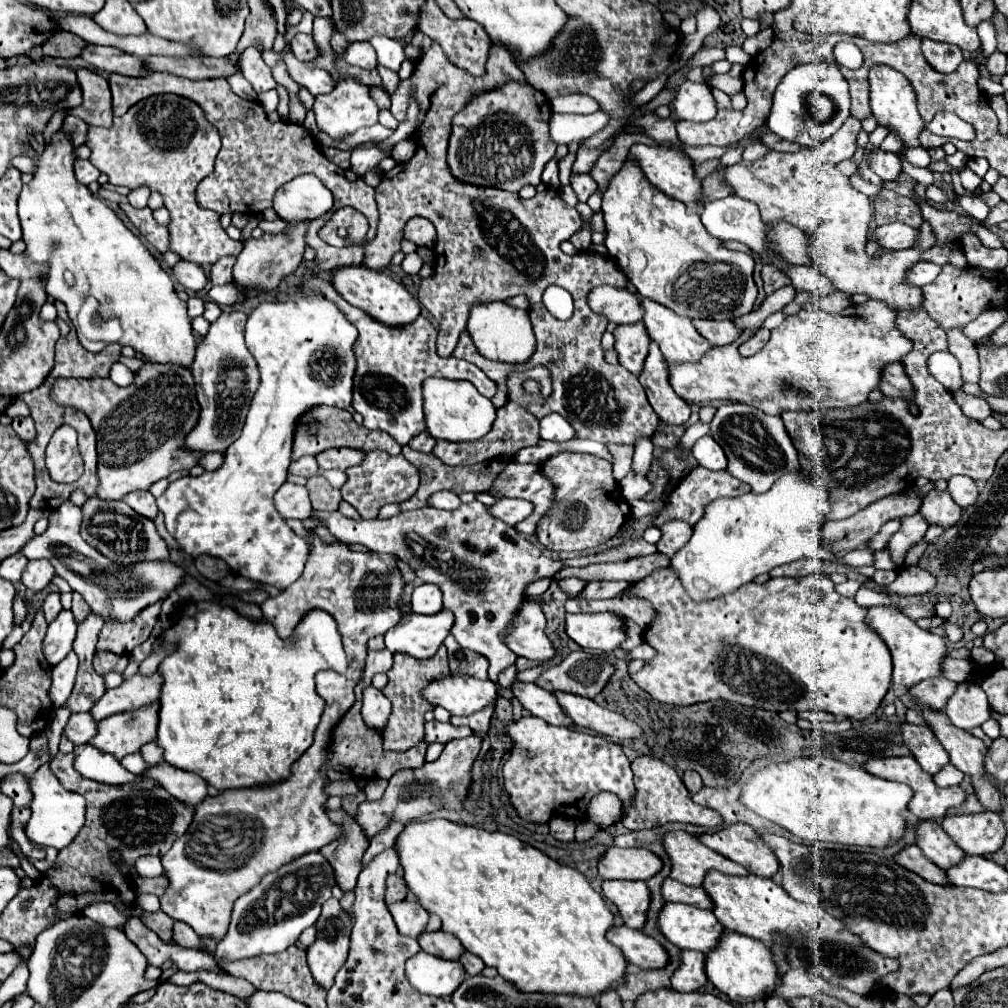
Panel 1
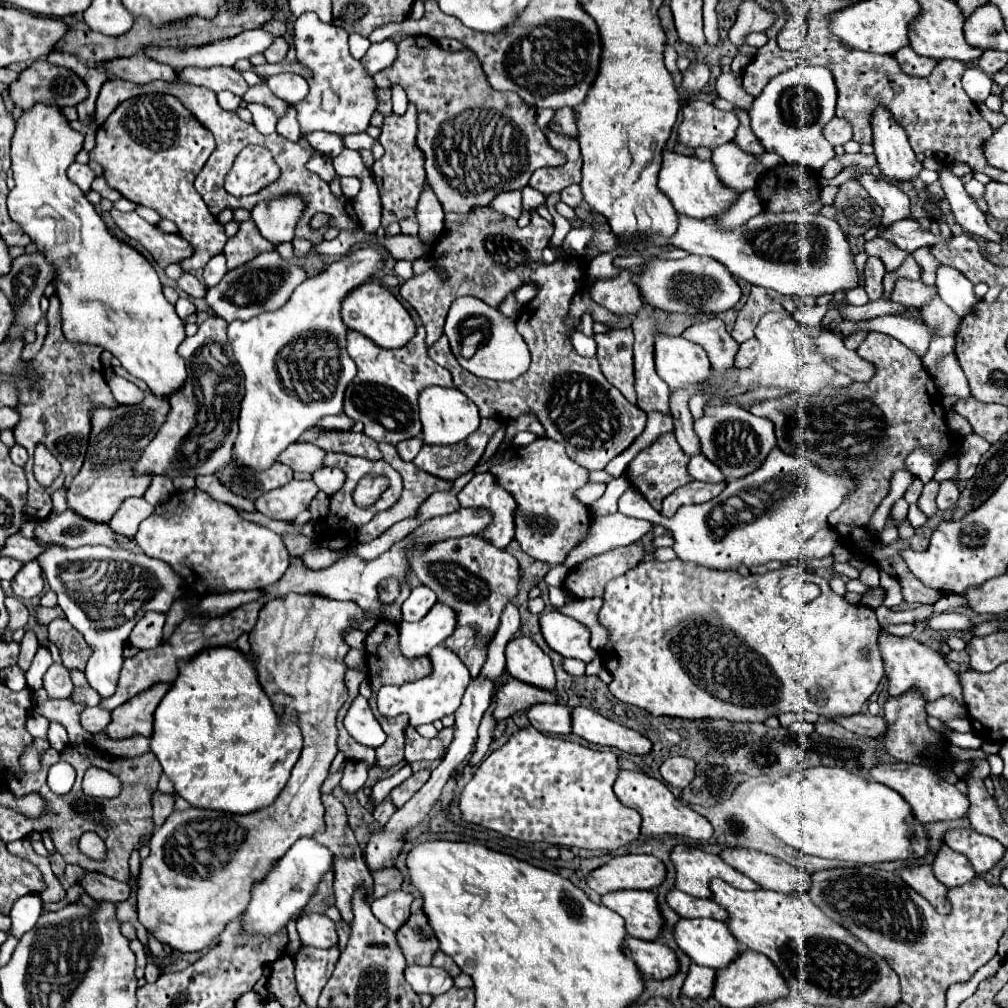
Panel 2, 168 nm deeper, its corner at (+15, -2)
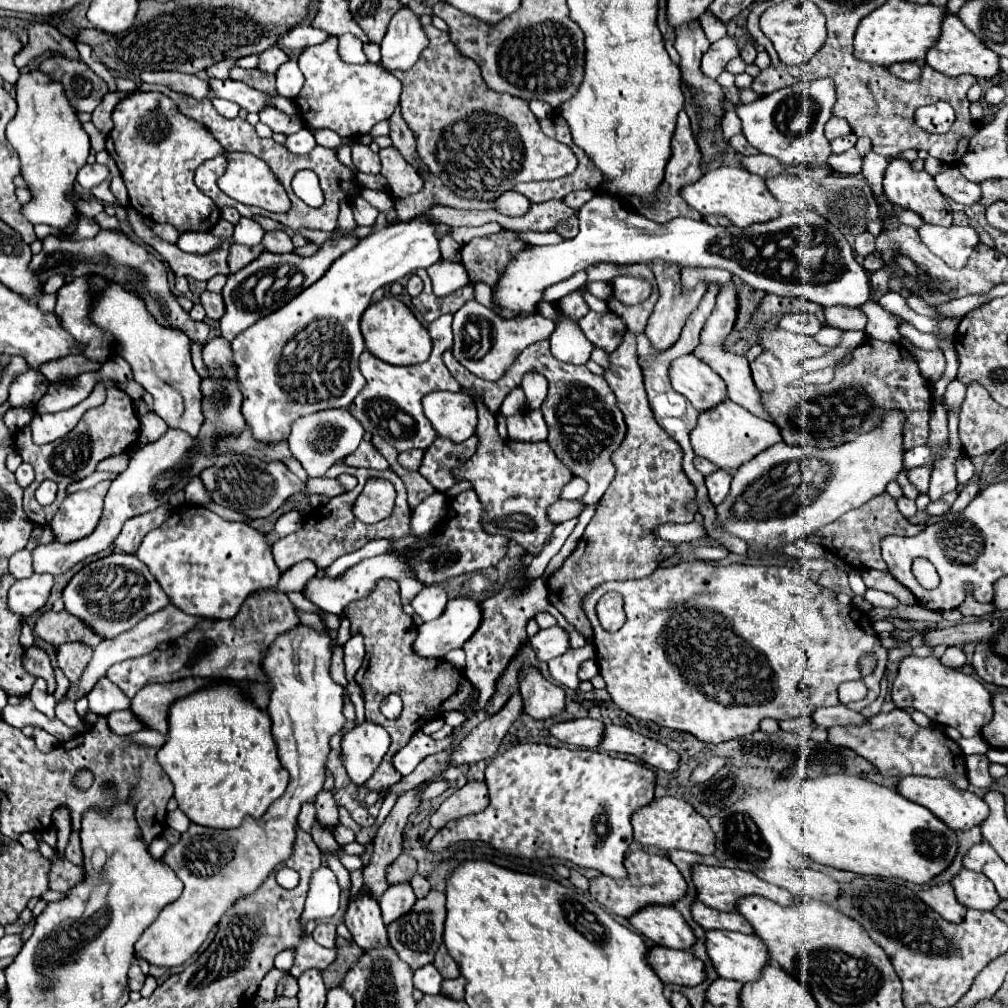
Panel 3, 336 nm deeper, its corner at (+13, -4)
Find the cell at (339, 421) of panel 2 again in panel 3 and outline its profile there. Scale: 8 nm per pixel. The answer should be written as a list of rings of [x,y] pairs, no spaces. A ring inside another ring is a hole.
[[[326,409],[318,413],[310,413],[304,417],[298,417],[292,423],[290,437],[288,437],[288,449],[294,459],[300,461],[308,477],[324,477],[330,465],[346,459],[346,455],[354,453],[364,437],[364,429],[350,415],[348,409]]]

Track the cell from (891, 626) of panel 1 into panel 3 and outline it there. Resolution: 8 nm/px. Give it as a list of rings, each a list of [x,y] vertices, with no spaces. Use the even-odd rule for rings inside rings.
[[[904,657],[898,667],[898,675],[892,685],[892,701],[898,709],[922,711],[932,723],[954,727],[962,737],[980,735],[982,727],[992,719],[992,695],[990,691],[970,675],[958,669],[944,667],[936,657]]]

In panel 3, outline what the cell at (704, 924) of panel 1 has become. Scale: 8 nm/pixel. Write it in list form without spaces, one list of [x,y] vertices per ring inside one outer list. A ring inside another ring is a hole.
[[[706,931],[708,955],[724,979],[754,983],[762,967],[770,963],[768,947],[758,935],[742,935],[734,931]]]

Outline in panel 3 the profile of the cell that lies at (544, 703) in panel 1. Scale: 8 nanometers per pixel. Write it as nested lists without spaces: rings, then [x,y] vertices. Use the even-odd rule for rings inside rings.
[[[574,719],[550,727],[550,733],[558,741],[584,749],[596,749],[598,743],[602,743],[602,731],[604,723],[596,719]]]

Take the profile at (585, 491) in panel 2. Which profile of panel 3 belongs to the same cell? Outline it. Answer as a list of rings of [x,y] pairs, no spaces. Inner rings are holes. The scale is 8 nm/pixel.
[[[556,501],[546,511],[548,521],[554,523],[554,525],[560,525],[560,523],[564,523],[568,519],[574,519],[578,515],[578,509],[580,509],[578,501]]]

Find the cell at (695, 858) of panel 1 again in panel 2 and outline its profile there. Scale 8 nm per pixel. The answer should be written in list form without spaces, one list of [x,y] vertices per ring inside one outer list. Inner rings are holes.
[[[676,845],[670,851],[670,859],[676,867],[676,889],[692,897],[712,897],[708,883],[714,877],[720,877],[738,889],[758,889],[746,875],[726,865],[718,855],[710,855],[702,849]]]

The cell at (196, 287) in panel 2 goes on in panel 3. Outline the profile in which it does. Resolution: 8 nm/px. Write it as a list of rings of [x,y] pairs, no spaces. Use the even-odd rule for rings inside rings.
[[[204,291],[200,295],[200,301],[206,309],[206,317],[214,319],[214,321],[220,321],[222,315],[224,315],[224,299],[220,293],[210,293],[210,291]]]

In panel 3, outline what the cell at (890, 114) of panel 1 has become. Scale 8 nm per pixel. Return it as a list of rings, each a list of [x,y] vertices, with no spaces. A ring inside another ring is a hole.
[[[892,159],[886,175],[884,175],[884,195],[886,199],[900,209],[910,209],[918,213],[924,223],[930,225],[952,225],[952,207],[948,205],[946,197],[936,189],[934,177],[930,177],[926,171],[914,171],[908,161],[904,159]]]

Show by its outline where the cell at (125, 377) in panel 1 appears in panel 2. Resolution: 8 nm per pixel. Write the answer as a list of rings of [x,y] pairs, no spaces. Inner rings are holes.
[[[112,375],[108,381],[108,387],[112,389],[112,395],[118,403],[126,403],[126,405],[132,405],[132,403],[140,403],[144,399],[144,391],[138,389],[134,383],[118,377],[118,375]]]

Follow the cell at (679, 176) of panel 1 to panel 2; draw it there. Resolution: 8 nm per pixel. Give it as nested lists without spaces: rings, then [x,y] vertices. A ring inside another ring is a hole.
[[[674,151],[662,153],[662,167],[658,175],[658,189],[672,201],[678,215],[686,215],[692,219],[706,219],[722,213],[734,199],[736,193],[726,189],[714,171],[714,165],[710,161],[700,161],[696,157],[686,157]]]

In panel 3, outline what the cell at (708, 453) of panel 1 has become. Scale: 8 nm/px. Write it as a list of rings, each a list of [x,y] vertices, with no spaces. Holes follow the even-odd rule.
[[[716,471],[706,477],[706,487],[710,493],[710,501],[714,505],[718,505],[726,499],[726,495],[730,493],[730,481],[732,481],[732,477],[726,471]]]

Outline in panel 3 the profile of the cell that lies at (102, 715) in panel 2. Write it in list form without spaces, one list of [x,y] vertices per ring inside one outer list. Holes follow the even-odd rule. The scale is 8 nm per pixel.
[[[130,709],[110,713],[108,715],[108,725],[118,735],[130,735],[130,733],[136,733],[136,731],[144,729],[144,723],[138,721],[138,717],[134,717],[134,713]]]

